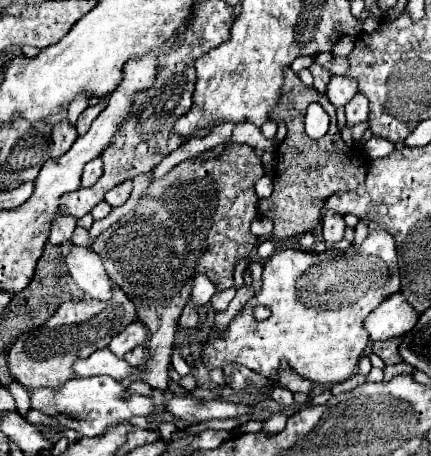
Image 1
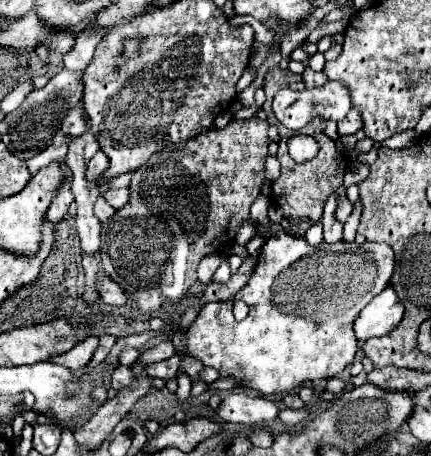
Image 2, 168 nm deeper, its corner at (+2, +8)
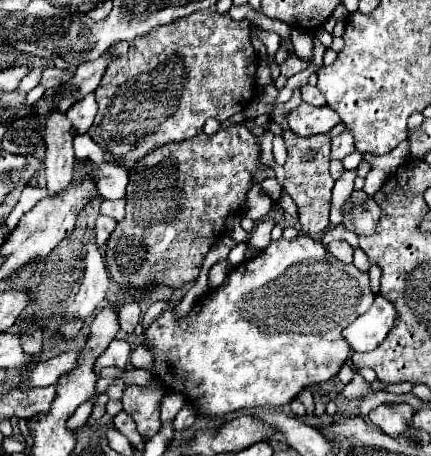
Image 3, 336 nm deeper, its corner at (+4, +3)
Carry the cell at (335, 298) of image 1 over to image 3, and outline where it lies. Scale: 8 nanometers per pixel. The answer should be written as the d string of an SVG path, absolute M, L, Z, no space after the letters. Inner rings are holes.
M300 233L294 241L286 241L286 239L278 239L272 241L264 251L260 251L256 257L252 257L250 261L246 259L244 263L240 263L236 269L230 271L230 275L226 277L226 281L218 287L218 289L210 289L208 293L204 293L202 301L198 299L192 307L192 311L188 313L188 317L184 319L176 319L172 311L164 311L162 315L156 317L156 321L146 329L144 333L144 343L152 349L154 353L154 361L156 361L156 377L162 381L164 387L174 389L178 393L184 393L188 399L196 399L196 409L202 415L224 415L228 411L238 411L238 409L258 409L258 407L280 407L290 403L304 387L312 387L316 383L322 381L330 381L332 377L338 375L340 367L348 361L350 357L350 345L348 341L342 337L342 329L348 327L356 317L360 317L364 311L370 309L370 305L374 303L374 293L370 287L370 279L366 271L360 271L356 265L348 265L338 261L334 255L330 255L326 251L326 247L322 247L318 241L314 241L312 237Z

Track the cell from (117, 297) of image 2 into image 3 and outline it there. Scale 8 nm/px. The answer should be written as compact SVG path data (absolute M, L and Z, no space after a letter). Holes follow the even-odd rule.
M124 303L118 309L120 317L120 329L126 333L134 333L134 327L140 323L140 305L138 303Z

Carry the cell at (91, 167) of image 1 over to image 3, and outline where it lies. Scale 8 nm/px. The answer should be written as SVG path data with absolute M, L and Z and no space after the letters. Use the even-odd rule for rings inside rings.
M96 163L92 165L92 179L96 183L98 195L104 199L120 199L126 193L128 171L116 163Z

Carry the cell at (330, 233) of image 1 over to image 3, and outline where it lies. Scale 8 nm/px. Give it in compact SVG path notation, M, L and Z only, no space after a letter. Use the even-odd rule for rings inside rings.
M332 241L332 243L328 245L328 251L330 251L334 257L338 257L340 261L344 261L344 263L352 263L352 253L354 253L354 249L352 249L346 241Z

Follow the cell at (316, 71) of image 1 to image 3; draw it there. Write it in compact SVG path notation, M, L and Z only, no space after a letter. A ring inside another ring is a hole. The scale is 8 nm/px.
M306 85L302 87L302 101L306 103L312 103L312 105L324 105L324 95L320 93L318 87L312 87L312 85Z

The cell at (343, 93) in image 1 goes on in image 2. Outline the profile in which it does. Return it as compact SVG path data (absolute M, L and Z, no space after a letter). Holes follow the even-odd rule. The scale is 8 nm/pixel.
M326 82L322 88L314 88L314 90L280 90L274 96L274 114L276 118L290 130L300 130L304 126L308 126L310 122L304 122L304 116L320 116L324 120L334 120L340 122L344 120L344 116L348 114L348 110L352 108L350 104L350 94L346 92L346 88L340 82Z

